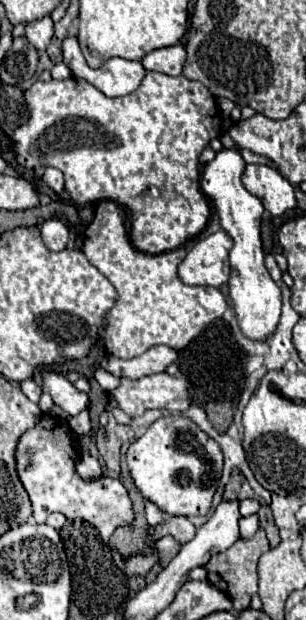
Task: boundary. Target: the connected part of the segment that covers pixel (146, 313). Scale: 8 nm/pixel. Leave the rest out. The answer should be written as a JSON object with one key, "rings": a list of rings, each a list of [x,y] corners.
{"rings":[[[111,200],[99,202],[83,244],[87,260],[117,290],[117,302],[105,314],[105,327],[101,332],[107,354],[115,358],[133,358],[157,344],[185,348],[207,324],[223,316],[227,308],[225,296],[219,288],[187,286],[179,280],[177,264],[185,258],[185,248],[163,254],[139,252],[129,240],[125,218],[127,214],[121,204]]]}

